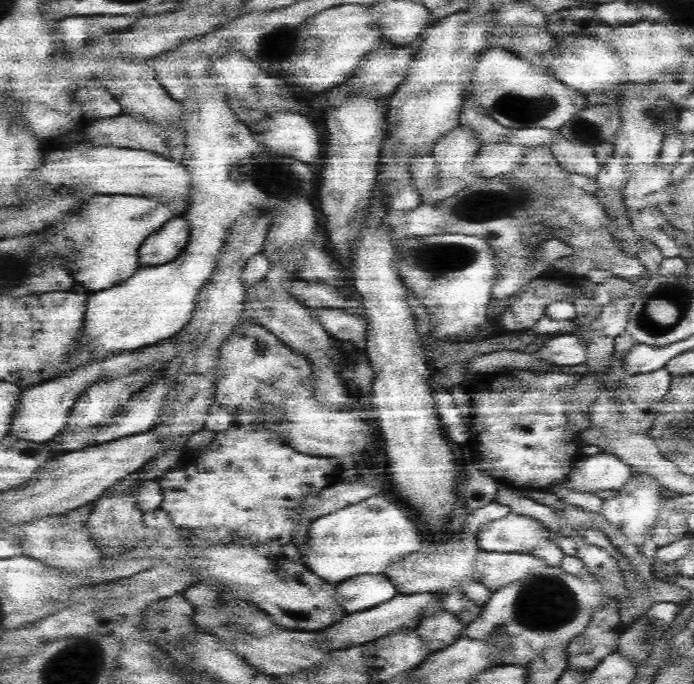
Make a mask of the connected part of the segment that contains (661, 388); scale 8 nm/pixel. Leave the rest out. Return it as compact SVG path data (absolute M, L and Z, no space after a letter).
M660 368L649 373L629 376L628 382L633 389L632 400L635 406L651 410L656 403L660 403L668 393L671 375L665 368Z

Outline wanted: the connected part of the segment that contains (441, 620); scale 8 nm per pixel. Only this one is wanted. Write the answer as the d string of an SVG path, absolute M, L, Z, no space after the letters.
M444 608L425 616L415 630L432 653L454 644L464 631L455 613Z

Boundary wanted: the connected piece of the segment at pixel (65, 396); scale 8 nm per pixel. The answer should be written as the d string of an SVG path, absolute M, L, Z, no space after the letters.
M144 350L114 354L114 356L87 363L84 367L78 367L68 374L51 377L50 380L43 380L28 388L22 388L10 423L10 436L18 440L30 440L30 442L52 440L56 435L65 431L70 410L87 386L102 378L120 376L122 375L120 372L130 370L130 366L136 362L144 362L146 366L148 360L152 362L152 354Z

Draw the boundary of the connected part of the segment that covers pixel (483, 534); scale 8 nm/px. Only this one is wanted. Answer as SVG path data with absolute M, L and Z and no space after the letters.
M510 513L505 517L481 524L476 534L480 550L496 552L530 553L542 542L550 539L548 530L537 520L529 516Z

